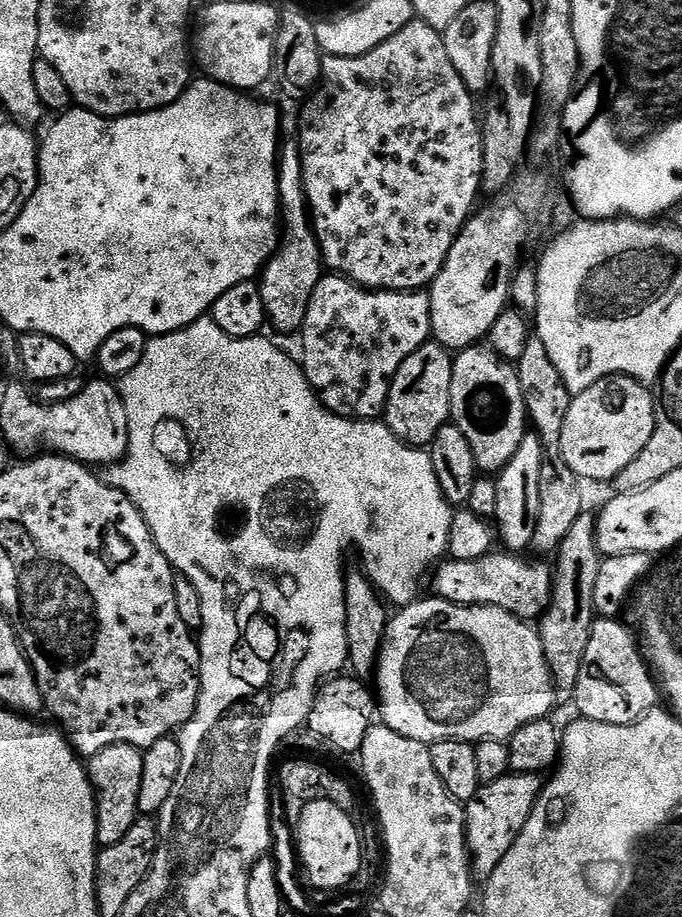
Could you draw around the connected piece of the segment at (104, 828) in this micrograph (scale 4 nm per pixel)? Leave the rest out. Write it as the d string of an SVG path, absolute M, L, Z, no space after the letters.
M129 744L106 746L87 761L88 781L96 791L96 843L109 848L131 837L136 816L141 815L138 806L138 790L142 788L144 752Z

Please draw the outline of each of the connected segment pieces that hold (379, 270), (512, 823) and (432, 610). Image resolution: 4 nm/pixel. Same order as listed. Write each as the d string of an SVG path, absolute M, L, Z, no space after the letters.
M413 19L402 30L398 30L398 34L394 34L394 38L390 38L386 42L382 42L382 46L378 46L374 50L370 50L364 56L355 56L354 58L346 58L340 56L330 56L323 61L322 79L316 85L314 91L307 97L308 105L304 108L304 113L300 116L300 133L298 139L300 142L300 157L302 158L302 178L304 179L304 189L306 190L306 198L308 199L308 210L312 213L312 225L316 231L316 241L320 243L320 255L323 263L328 264L333 273L344 276L348 280L352 280L362 288L369 290L383 290L386 292L414 292L424 290L435 280L436 275L442 270L442 266L446 262L446 258L450 254L450 246L454 246L454 242L458 238L458 234L468 223L473 215L472 207L476 204L476 195L482 192L482 177L484 175L484 134L482 131L482 120L478 115L478 104L474 101L473 93L468 91L468 87L462 82L462 78L458 74L458 70L454 70L454 62L450 62L450 54L446 54L446 42L442 35L441 29L431 28L430 25L424 23L423 20Z
M521 772L498 778L498 782L481 784L478 794L474 794L474 798L467 801L466 831L473 877L487 878L494 874L498 862L506 858L518 834L522 834L536 801L540 799L541 791L542 780L539 775Z
M420 598L403 605L397 611L400 613L388 621L388 633L374 673L378 716L385 726L429 746L451 740L464 740L475 746L483 740L507 742L522 726L553 715L558 689L546 662L539 631L531 623L501 608L431 599Z

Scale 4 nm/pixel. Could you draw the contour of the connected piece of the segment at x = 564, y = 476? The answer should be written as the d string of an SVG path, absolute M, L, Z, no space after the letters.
M529 335L526 342L526 354L522 354L522 358L515 365L515 370L518 374L518 382L522 386L522 398L528 411L531 427L534 429L535 435L540 437L540 443L544 446L547 459L551 461L545 463L542 470L542 510L538 518L538 526L534 530L531 551L536 554L544 554L540 552L552 554L559 548L562 538L566 538L566 534L570 534L570 526L574 526L574 522L578 522L578 518L585 511L584 492L580 489L582 481L579 476L574 474L574 470L570 470L570 466L566 466L566 462L560 459L562 426L566 422L566 414L570 410L573 393L568 391L566 382L562 382L562 374L558 374L558 366L554 366L554 362L550 362L550 354L546 354L546 346L540 340L539 335Z

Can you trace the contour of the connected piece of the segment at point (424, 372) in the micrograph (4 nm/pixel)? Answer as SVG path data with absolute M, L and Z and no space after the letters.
M435 342L423 344L398 370L392 379L388 402L382 413L388 428L406 444L414 448L431 445L435 436L449 423L452 415L450 386L452 385L453 357L449 349Z

